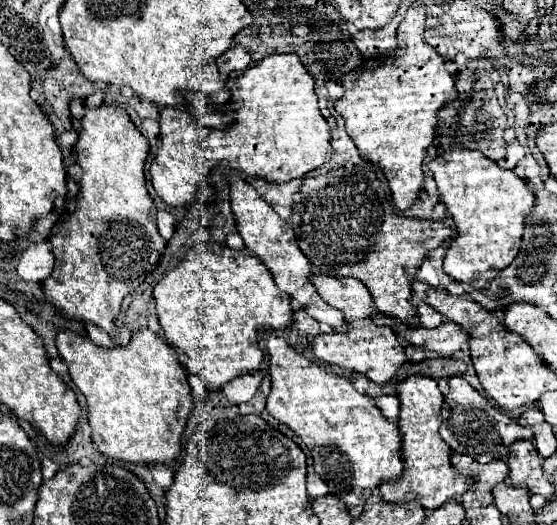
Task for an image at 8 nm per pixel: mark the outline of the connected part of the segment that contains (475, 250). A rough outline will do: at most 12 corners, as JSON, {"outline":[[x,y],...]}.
{"outline":[[481,152],[435,158],[459,232],[443,268],[483,288],[517,258],[535,196]]}

